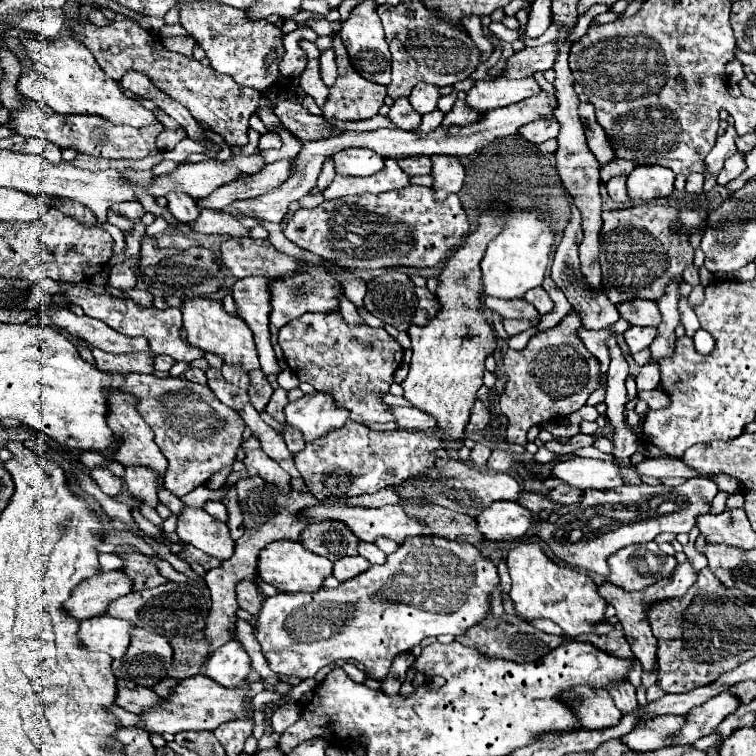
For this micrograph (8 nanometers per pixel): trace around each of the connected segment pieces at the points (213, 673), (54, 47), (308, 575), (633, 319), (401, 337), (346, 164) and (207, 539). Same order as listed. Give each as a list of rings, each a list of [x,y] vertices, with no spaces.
[[[232,639],[222,649],[216,649],[206,661],[206,675],[224,687],[234,687],[242,683],[250,673],[250,657],[242,643]]]
[[[22,39],[22,45],[32,59],[32,71],[22,75],[16,89],[34,101],[42,101],[56,113],[64,115],[98,115],[112,121],[114,125],[130,125],[134,129],[158,123],[156,115],[148,111],[138,99],[126,97],[120,85],[102,73],[94,55],[74,39],[46,41],[46,39]]]
[[[278,541],[262,549],[258,557],[258,575],[274,585],[282,593],[314,593],[322,589],[322,583],[328,575],[332,575],[332,563],[326,557],[320,557],[308,549],[304,549],[298,541]]]
[[[626,301],[618,305],[618,313],[622,319],[626,319],[630,325],[640,325],[640,327],[658,327],[662,323],[658,305],[652,301]]]
[[[384,324],[384,329],[391,334],[394,339],[401,345],[404,350],[408,350],[411,348],[411,340],[407,335],[407,332],[398,331],[396,328],[392,327],[391,325]]]
[[[344,149],[334,155],[334,169],[342,177],[372,175],[384,167],[384,157],[370,149]]]
[[[186,507],[178,515],[178,537],[186,543],[192,543],[200,551],[218,557],[220,561],[228,559],[234,553],[234,541],[230,539],[226,523],[214,519],[204,509]]]

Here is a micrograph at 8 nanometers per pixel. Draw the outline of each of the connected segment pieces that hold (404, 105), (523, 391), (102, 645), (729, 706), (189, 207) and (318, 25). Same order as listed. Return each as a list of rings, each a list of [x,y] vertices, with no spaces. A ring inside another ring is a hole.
[[[400,97],[400,99],[392,105],[388,117],[390,117],[390,121],[394,121],[394,123],[396,123],[400,129],[404,129],[404,131],[414,131],[414,129],[420,125],[420,115],[418,115],[414,109],[410,109],[408,97]]]
[[[570,311],[554,329],[536,333],[524,351],[508,351],[504,355],[504,371],[508,381],[500,397],[500,411],[508,419],[506,441],[526,445],[526,433],[534,425],[560,421],[586,405],[590,393],[602,383],[598,359],[584,347],[578,331],[584,329],[580,313]]]
[[[100,613],[80,621],[78,637],[92,651],[106,651],[112,659],[120,659],[130,643],[134,623],[128,619]]]
[[[720,693],[718,697],[712,697],[700,707],[690,709],[686,715],[686,725],[682,727],[682,733],[674,737],[674,745],[692,745],[696,739],[710,735],[724,717],[734,713],[740,707],[740,699],[732,693]]]
[[[168,193],[168,211],[178,219],[178,221],[196,221],[200,215],[198,205],[194,203],[194,199],[190,195],[178,195],[178,193]]]
[[[320,19],[320,21],[308,21],[306,25],[310,25],[318,35],[332,35],[338,33],[340,29],[340,21],[328,21],[328,19]]]

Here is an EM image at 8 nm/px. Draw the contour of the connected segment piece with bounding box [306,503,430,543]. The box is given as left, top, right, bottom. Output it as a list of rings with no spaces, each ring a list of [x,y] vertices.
[[[328,503],[328,505],[316,505],[316,507],[306,509],[306,517],[310,517],[310,523],[326,521],[326,519],[342,521],[358,535],[360,541],[370,541],[370,543],[376,541],[376,537],[388,537],[388,539],[394,539],[396,543],[402,543],[408,537],[430,533],[428,525],[424,521],[408,517],[408,513],[404,511],[402,505],[386,505],[386,507],[380,507],[380,509],[366,509],[366,507],[348,507],[348,505]]]

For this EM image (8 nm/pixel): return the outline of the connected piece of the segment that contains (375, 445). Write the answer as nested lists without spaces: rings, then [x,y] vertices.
[[[346,421],[334,433],[306,443],[304,451],[294,453],[296,469],[300,471],[308,489],[318,497],[346,497],[360,493],[376,493],[386,485],[398,485],[406,477],[422,477],[434,463],[430,451],[444,447],[444,437],[422,435],[410,431],[372,431],[362,423]]]

